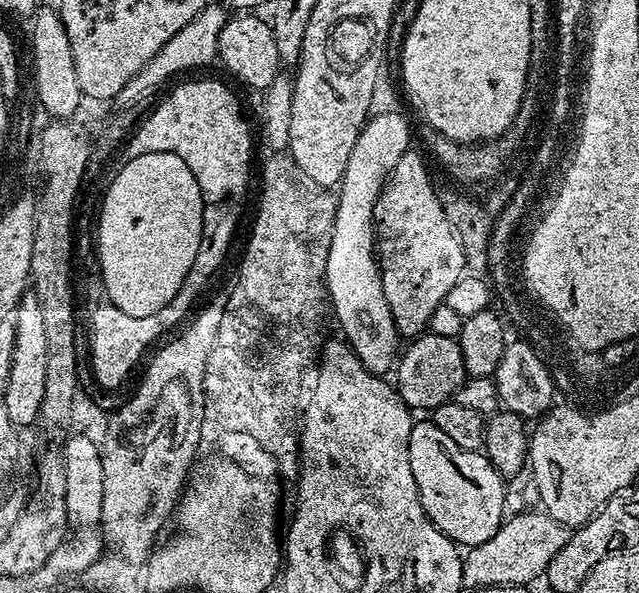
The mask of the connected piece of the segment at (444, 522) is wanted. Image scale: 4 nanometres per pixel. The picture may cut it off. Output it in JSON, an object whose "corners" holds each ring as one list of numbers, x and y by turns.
{"corners":[[417,420,409,435,409,462,426,516,455,544,474,548,502,525,506,483,485,454,458,447,433,420]]}

